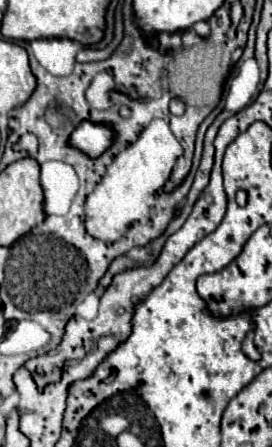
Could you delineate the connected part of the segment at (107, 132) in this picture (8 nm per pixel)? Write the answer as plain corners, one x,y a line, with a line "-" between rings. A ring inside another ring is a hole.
84,120
68,138
68,146
80,150
88,158
100,158
114,142
116,132
108,122

